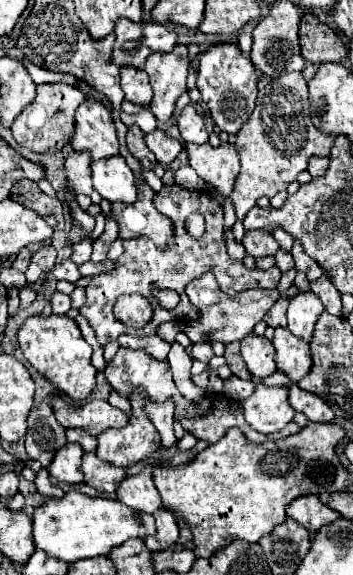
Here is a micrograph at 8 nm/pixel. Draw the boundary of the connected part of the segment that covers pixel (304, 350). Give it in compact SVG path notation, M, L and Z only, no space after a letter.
M278 327L272 339L276 347L276 363L278 369L284 371L290 381L300 381L312 367L310 347L304 339L298 339L288 331L288 327Z

